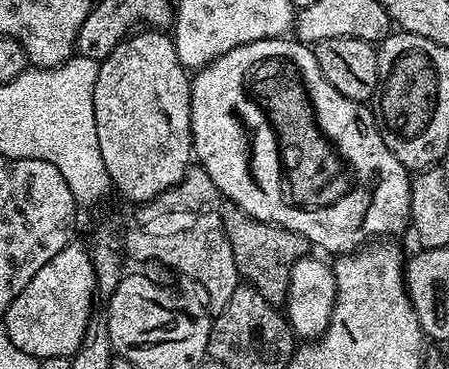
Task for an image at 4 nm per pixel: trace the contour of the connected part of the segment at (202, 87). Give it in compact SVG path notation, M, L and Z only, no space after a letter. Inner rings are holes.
M276 38L274 40L258 40L257 42L242 44L233 50L229 50L225 54L221 54L216 60L206 64L204 68L198 69L198 71L191 76L191 151L194 159L197 161L198 167L204 168L209 174L209 178L213 178L213 182L217 186L220 197L226 198L232 204L236 204L241 210L245 210L245 214L249 214L253 218L264 220L270 224L279 224L283 228L288 228L297 234L301 234L308 242L314 245L314 247L316 244L317 247L324 248L327 252L335 252L334 254L350 254L362 248L364 244L382 237L384 234L391 234L387 232L404 231L406 233L408 231L409 217L411 214L411 176L409 175L409 169L405 166L401 166L401 162L397 162L393 150L389 150L389 146L385 146L383 136L379 133L379 124L375 121L374 111L372 111L366 103L354 100L353 98L345 98L345 94L337 94L337 90L333 90L333 86L329 86L329 82L325 79L325 74L321 74L321 66L317 66L314 47L308 46L298 39Z

